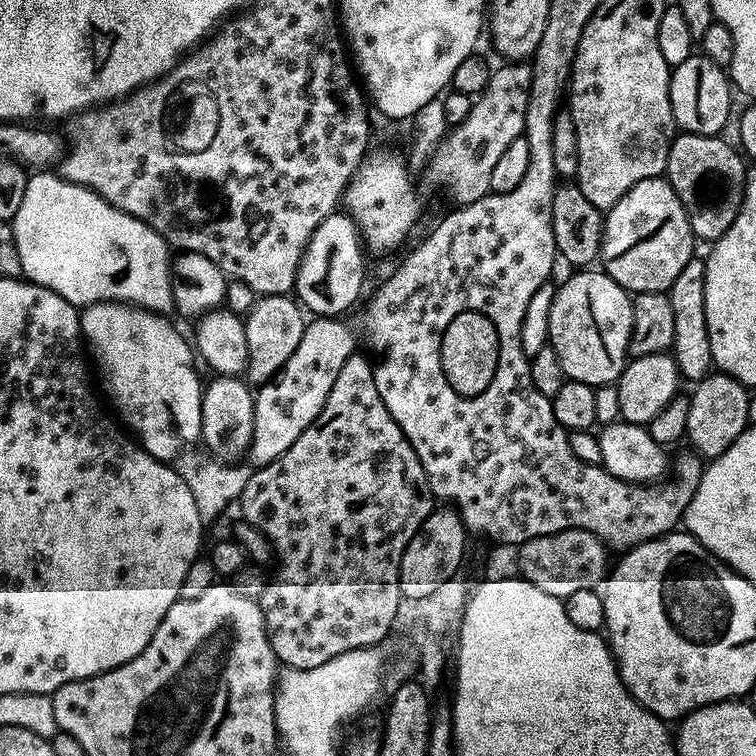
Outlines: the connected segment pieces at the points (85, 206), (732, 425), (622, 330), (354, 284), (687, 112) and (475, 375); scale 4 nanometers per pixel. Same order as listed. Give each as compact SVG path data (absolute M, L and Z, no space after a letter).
M52 170L29 175L26 194L18 214L10 221L20 259L20 271L34 284L54 290L66 302L87 306L101 300L114 300L168 314L172 306L172 261L170 245L146 222L126 214L106 202L94 190L64 180Z
M709 374L695 385L690 392L688 405L690 418L686 418L686 440L701 457L711 458L722 454L738 434L742 434L749 427L748 397L749 389L738 383L734 378L723 374Z
M576 270L571 274L573 276L564 285L556 288L556 297L550 306L549 345L558 354L558 362L562 362L567 379L593 386L615 384L630 359L628 347L632 333L633 297L603 270Z
M340 210L331 212L314 230L302 254L296 275L295 299L316 318L336 318L344 314L364 288L364 256L366 249L352 217Z
M693 54L686 62L671 69L670 106L676 119L676 127L681 133L693 132L699 136L719 136L728 124L732 112L734 89L731 79L721 65L709 56Z
M463 311L456 314L453 321L443 331L440 343L439 358L442 372L450 384L450 388L462 397L477 397L490 386L497 372L498 350L497 327L478 311Z

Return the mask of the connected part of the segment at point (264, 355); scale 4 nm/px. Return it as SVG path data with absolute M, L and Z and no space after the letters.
M291 295L260 296L257 299L256 305L250 309L244 320L246 346L248 347L246 380L249 385L266 384L275 377L290 358L290 354L298 350L298 342L302 342L305 323L305 313Z

